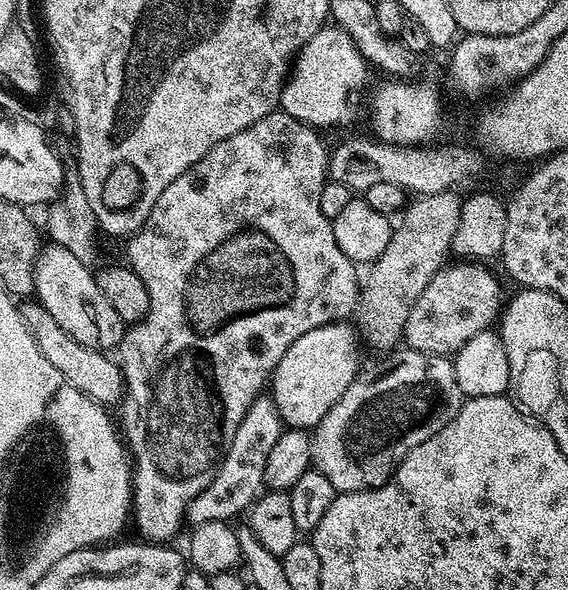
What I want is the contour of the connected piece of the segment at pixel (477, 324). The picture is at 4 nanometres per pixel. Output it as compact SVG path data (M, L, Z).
M477 262L453 263L457 264L446 263L431 278L424 287L423 294L420 294L418 301L415 302L407 316L403 340L414 352L422 352L428 356L452 357L463 346L467 346L467 342L471 342L471 338L475 338L475 334L490 331L502 311L501 288L497 285L496 278L485 269L488 267Z

